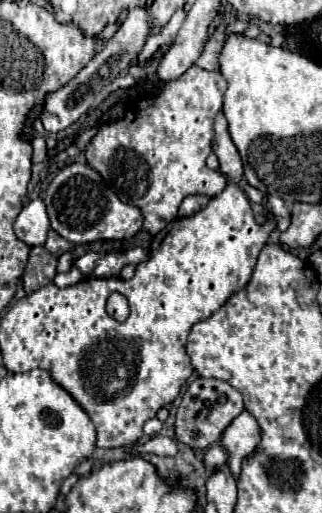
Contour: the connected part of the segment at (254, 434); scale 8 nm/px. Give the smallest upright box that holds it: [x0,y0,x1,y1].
[224,410,260,476]

